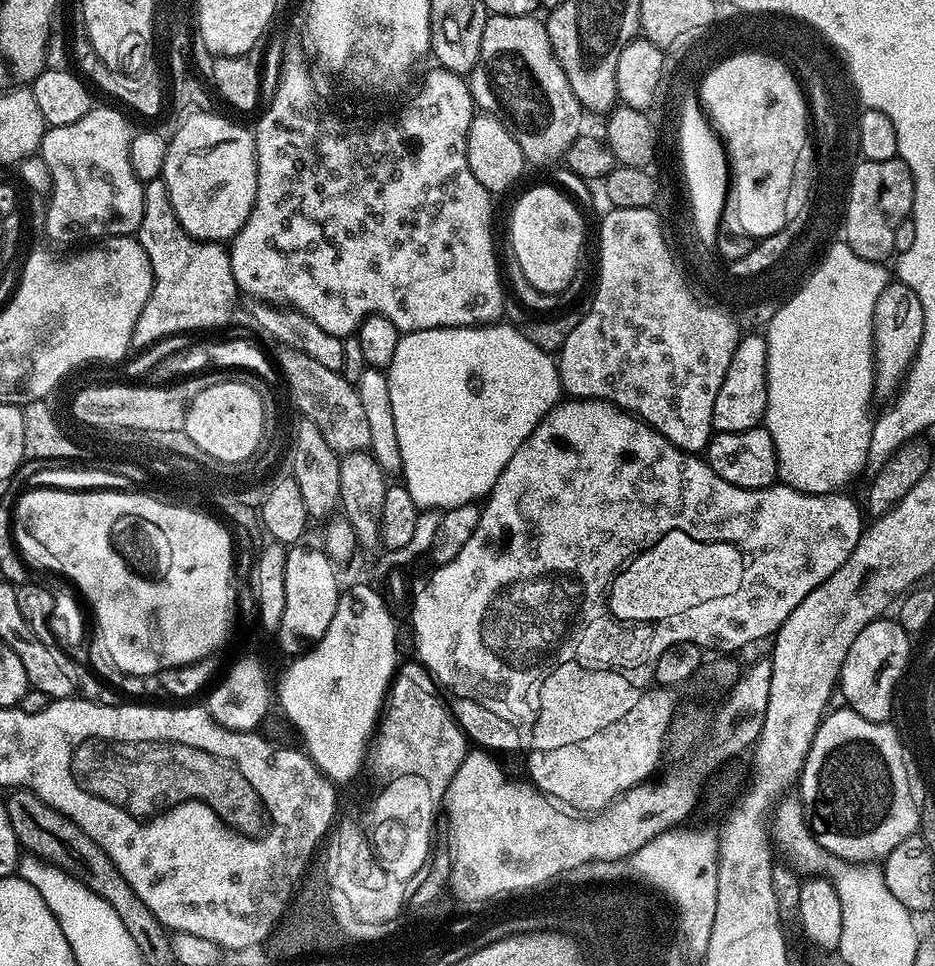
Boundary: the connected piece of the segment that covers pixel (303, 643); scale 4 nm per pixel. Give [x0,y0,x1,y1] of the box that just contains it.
[280,547,342,658]

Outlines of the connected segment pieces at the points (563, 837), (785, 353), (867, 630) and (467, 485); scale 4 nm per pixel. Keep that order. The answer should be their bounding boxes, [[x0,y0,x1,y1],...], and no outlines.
[[442,750,666,905],[762,247,890,496],[839,618,912,724],[386,322,562,510]]

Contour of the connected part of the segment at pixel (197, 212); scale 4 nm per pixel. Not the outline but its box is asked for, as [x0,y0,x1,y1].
[162,111,258,242]

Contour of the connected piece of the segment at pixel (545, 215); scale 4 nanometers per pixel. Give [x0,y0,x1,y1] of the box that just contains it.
[510,187,584,293]

